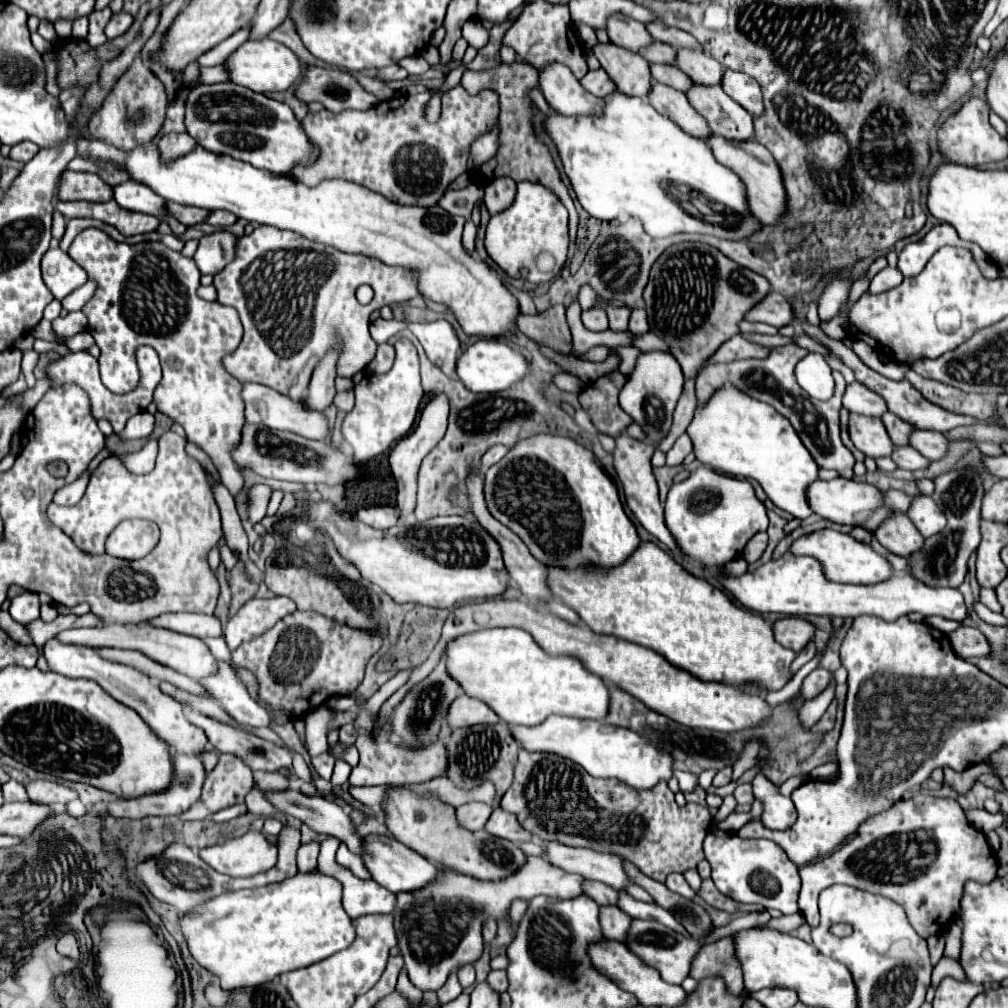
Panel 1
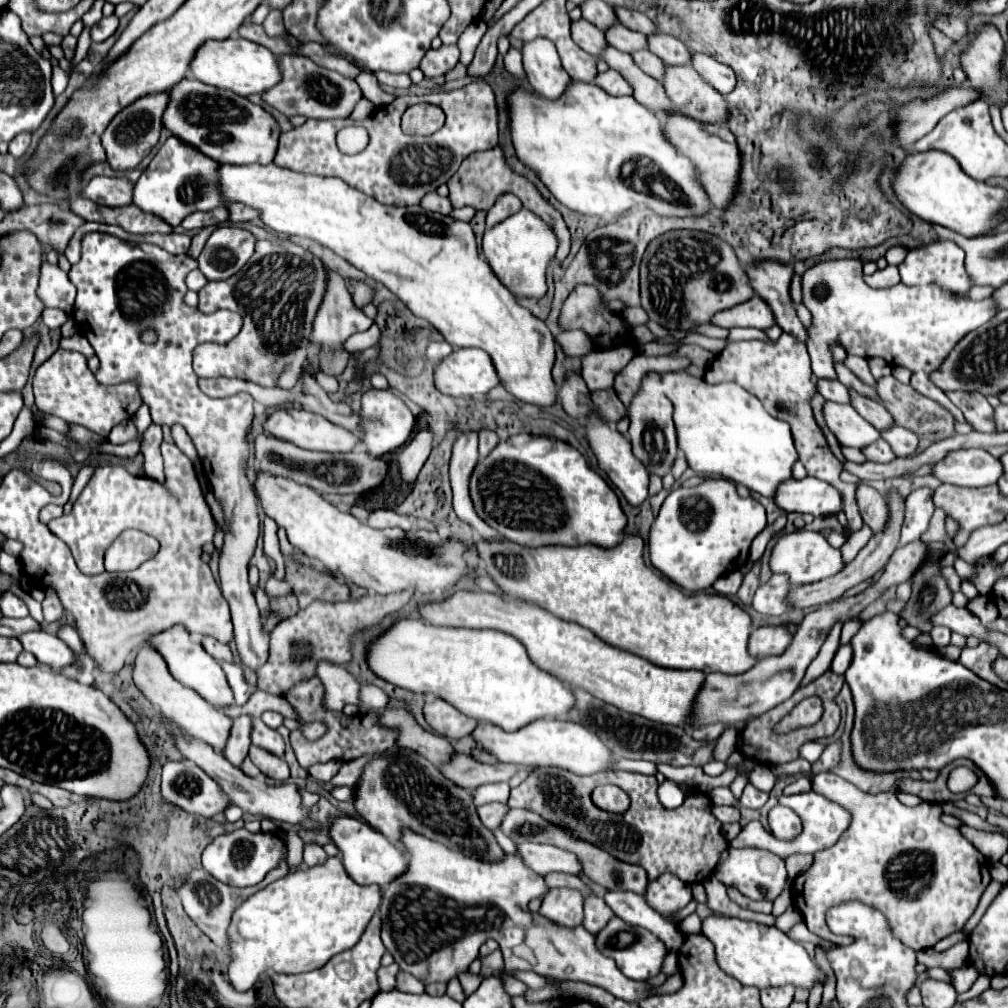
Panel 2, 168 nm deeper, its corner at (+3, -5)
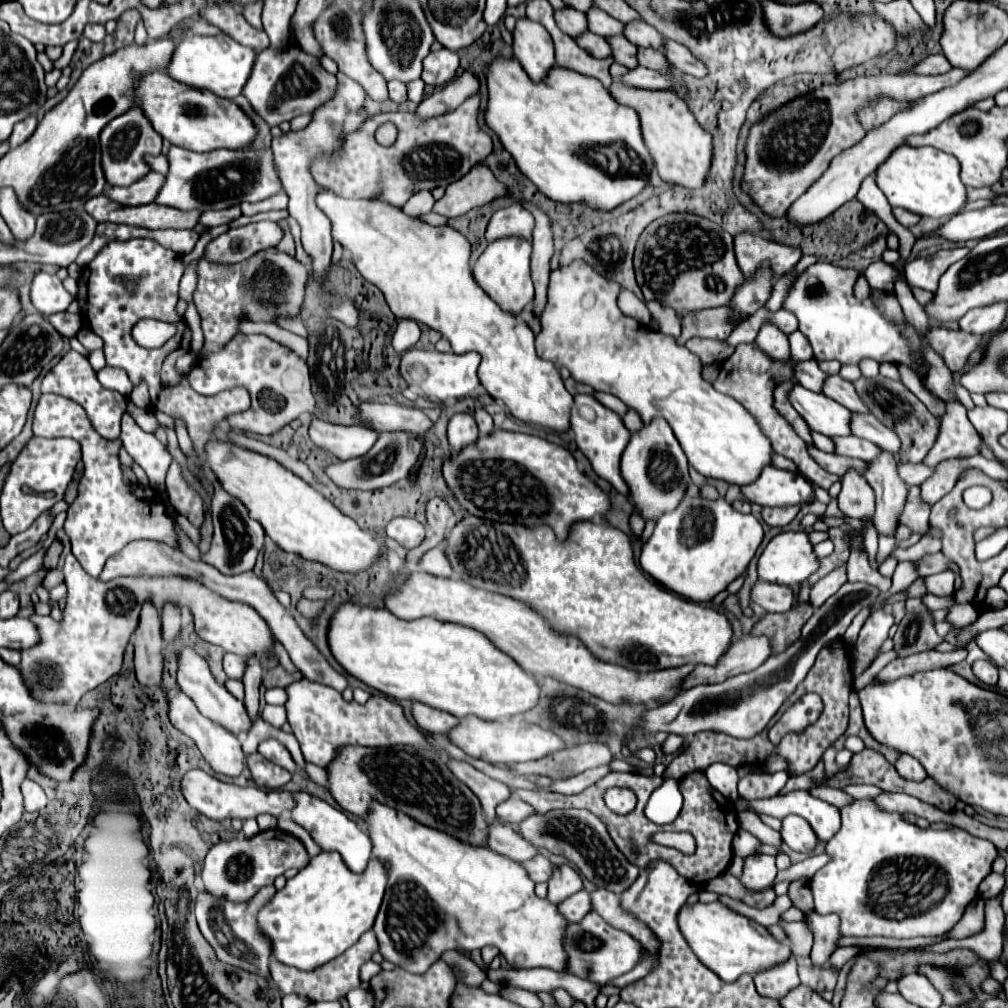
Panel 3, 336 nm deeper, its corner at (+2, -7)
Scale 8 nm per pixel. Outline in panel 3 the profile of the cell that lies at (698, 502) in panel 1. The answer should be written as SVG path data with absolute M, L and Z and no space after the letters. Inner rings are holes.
M683 497L677 509L659 517L653 535L641 549L639 563L645 573L673 593L701 603L725 591L747 569L761 541L763 525L755 515L735 511L723 497Z

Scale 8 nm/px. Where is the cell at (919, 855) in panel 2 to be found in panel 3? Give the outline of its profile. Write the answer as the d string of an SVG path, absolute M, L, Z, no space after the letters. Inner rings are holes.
M855 799L839 809L843 827L825 845L825 853L831 857L811 879L809 887L815 899L815 913L837 915L843 937L941 937L949 933L973 899L977 899L979 883L991 873L991 863L997 857L997 849L991 841L969 835L963 829L935 831L921 829L909 823L897 811L881 809L873 799Z

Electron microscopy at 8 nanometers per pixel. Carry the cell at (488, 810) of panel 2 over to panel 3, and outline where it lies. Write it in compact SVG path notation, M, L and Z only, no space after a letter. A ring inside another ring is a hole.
M509 797L507 801L497 805L497 817L501 823L509 823L509 825L519 825L525 817L533 815L535 811L529 809L529 805L517 797Z

